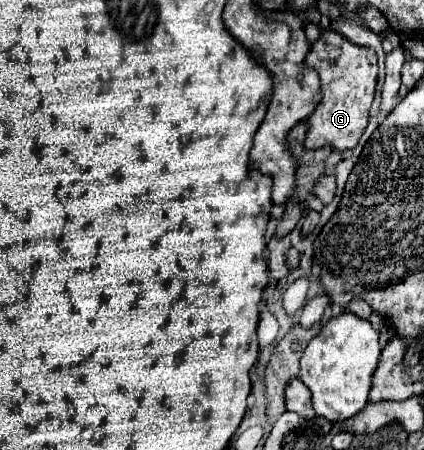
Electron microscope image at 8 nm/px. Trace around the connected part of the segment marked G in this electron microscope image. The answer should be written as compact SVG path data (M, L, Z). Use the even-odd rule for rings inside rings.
M323 31L317 43L311 45L305 65L313 67L321 79L321 101L317 103L311 117L307 117L307 139L305 147L319 149L331 145L333 151L343 153L353 149L363 135L369 119L369 109L375 97L377 83L377 57L371 49L349 43L335 31Z

